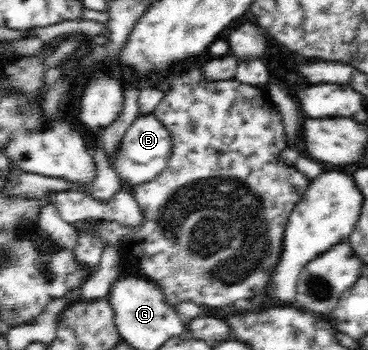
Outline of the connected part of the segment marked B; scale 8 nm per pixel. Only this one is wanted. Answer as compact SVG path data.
M151 114L140 115L127 129L123 139L112 153L112 167L116 176L127 185L141 185L153 181L168 164L172 154L172 137L170 131Z

